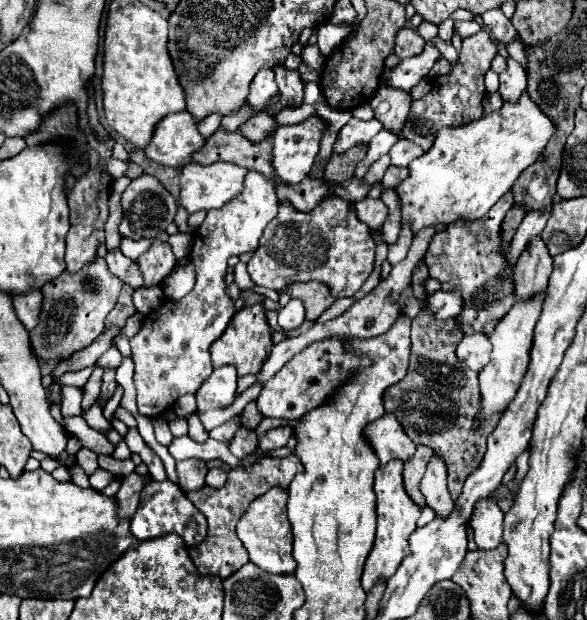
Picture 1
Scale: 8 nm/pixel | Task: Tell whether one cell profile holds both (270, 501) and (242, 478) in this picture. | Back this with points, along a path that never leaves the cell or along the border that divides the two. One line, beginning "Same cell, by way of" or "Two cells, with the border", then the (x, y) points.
Two cells, with the border (246, 550), (241, 539), (237, 536), (236, 527), (241, 516), (247, 511), (248, 505), (255, 498), (271, 490), (271, 488), (288, 489)

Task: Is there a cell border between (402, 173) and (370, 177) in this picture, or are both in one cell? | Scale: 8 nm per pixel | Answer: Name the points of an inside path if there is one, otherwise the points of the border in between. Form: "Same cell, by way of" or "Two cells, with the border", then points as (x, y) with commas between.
Two cells, with the border (380, 183), (387, 169), (391, 165)

